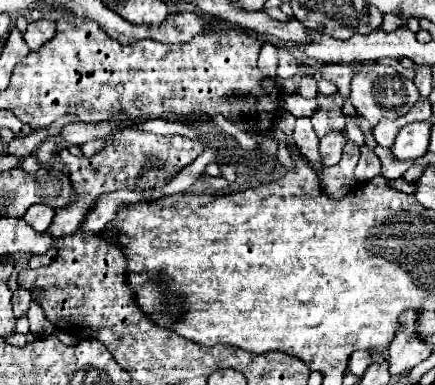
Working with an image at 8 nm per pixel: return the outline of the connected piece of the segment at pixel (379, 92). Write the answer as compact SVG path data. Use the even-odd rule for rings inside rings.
M370 62L370 64L362 64L362 66L354 66L354 68L356 68L356 78L352 80L350 100L352 100L354 108L358 110L358 114L370 122L370 126L376 126L382 118L394 120L394 118L406 114L418 100L418 90L416 90L414 82L410 78L404 78L392 66L380 66L380 64Z

